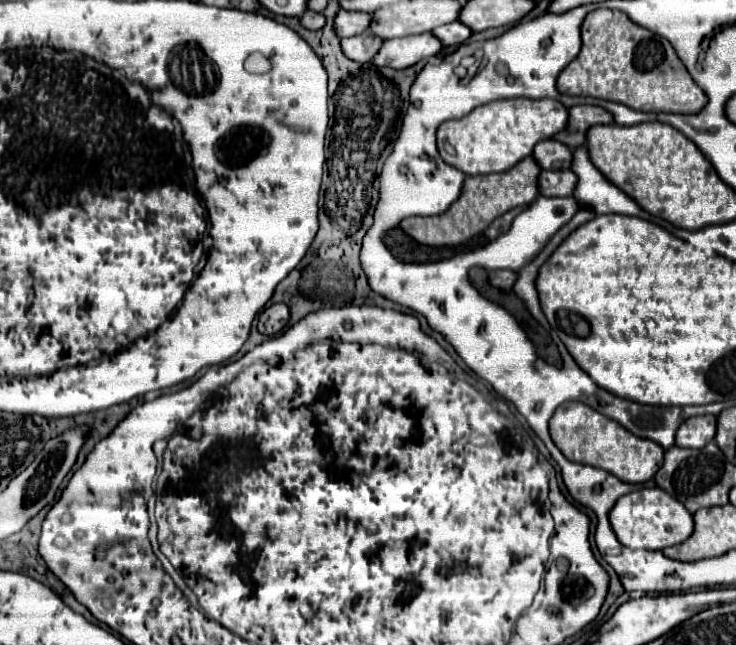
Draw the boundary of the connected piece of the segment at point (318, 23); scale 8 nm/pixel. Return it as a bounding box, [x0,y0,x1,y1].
[300,11,326,31]

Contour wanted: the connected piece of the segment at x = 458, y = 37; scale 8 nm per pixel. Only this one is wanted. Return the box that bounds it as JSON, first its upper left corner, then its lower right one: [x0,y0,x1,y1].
[434,21,472,47]

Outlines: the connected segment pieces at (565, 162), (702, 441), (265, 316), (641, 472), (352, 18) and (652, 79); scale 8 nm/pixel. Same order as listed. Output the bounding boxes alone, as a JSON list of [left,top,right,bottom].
[[532,139,572,171],[676,415,716,449],[258,303,290,337],[550,401,664,483],[334,11,372,39],[556,9,708,113]]

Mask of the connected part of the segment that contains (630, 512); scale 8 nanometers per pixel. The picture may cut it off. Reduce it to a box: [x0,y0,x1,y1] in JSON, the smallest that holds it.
[610,487,694,551]

